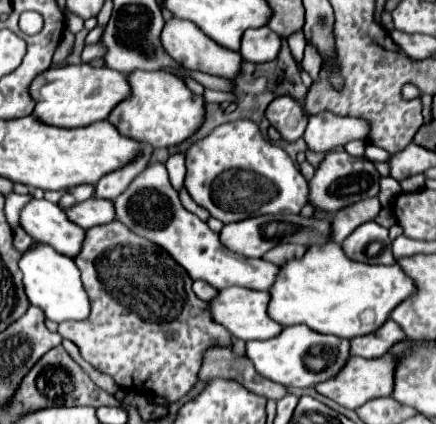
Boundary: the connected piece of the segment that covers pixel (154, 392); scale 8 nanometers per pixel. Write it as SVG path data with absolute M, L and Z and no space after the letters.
M110 221L86 229L82 249L74 257L74 263L82 273L82 283L90 299L90 315L82 321L58 323L58 333L80 349L84 361L110 375L118 387L176 403L196 385L204 353L210 347L232 347L226 329L212 325L210 317L206 317L206 301L194 295L188 273L164 249L142 237L134 237L122 223Z

